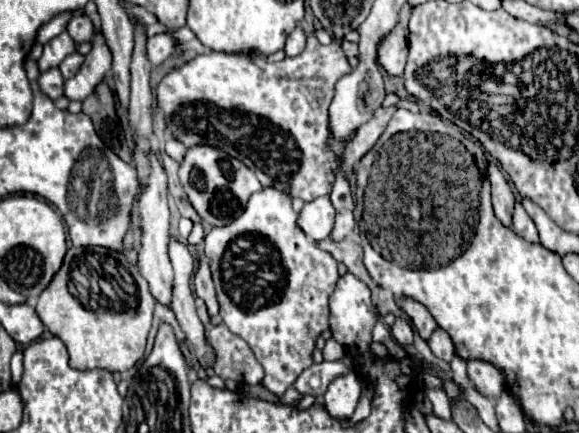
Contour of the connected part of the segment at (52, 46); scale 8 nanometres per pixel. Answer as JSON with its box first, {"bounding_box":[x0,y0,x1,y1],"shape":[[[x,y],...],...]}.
{"bounding_box":[37,32,75,72],"shape":[[[61,32],[59,36],[55,36],[53,40],[49,40],[45,44],[43,56],[37,61],[39,70],[45,72],[45,70],[49,70],[53,66],[59,66],[63,62],[63,58],[69,56],[73,50],[75,50],[73,38],[67,32]]]}

